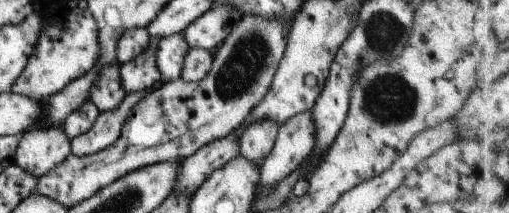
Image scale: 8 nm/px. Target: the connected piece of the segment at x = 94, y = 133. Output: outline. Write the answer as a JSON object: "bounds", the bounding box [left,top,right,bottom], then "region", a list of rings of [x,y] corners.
{"bounds":[71,91,149,157],"region":[[[149,91],[126,93],[125,99],[113,111],[103,111],[95,120],[93,127],[71,140],[72,153],[83,157],[109,147],[121,135],[123,124],[129,115],[129,110],[135,107]]]}

